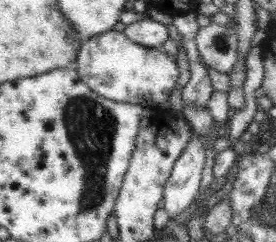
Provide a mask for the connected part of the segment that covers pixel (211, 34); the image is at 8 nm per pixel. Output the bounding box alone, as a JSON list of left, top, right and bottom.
[194,22,238,74]

